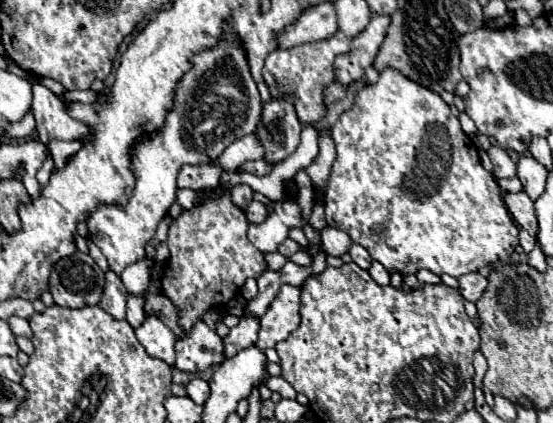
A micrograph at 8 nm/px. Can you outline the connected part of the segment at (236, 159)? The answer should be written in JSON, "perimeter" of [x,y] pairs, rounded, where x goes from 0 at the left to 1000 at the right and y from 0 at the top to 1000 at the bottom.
{"perimeter":[[[450,317],[410,345],[407,359],[392,378],[385,378],[385,392],[400,392],[403,402],[429,402],[429,392],[436,392],[439,383],[468,374],[476,374],[476,350],[465,336],[465,322]]]}

